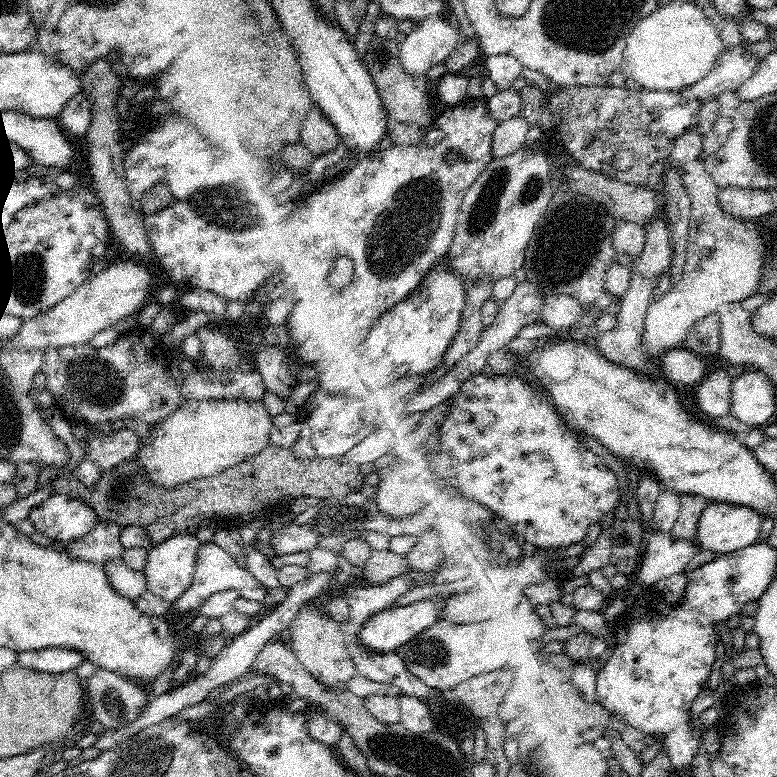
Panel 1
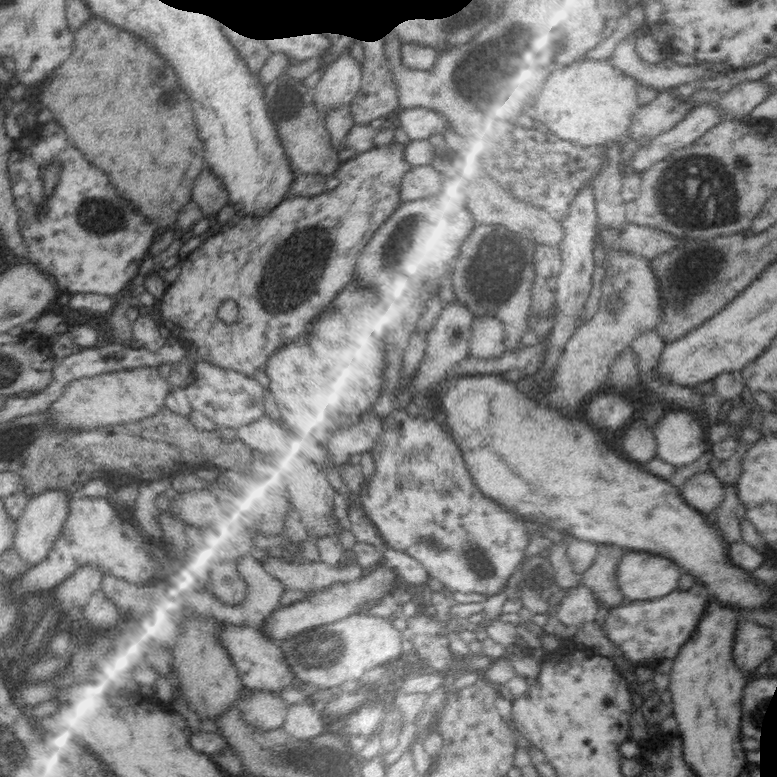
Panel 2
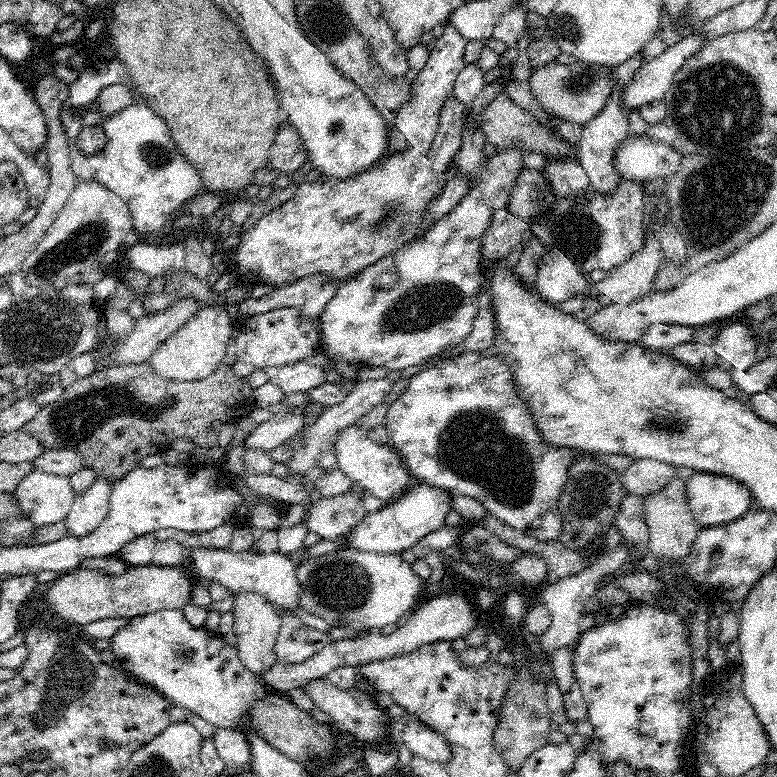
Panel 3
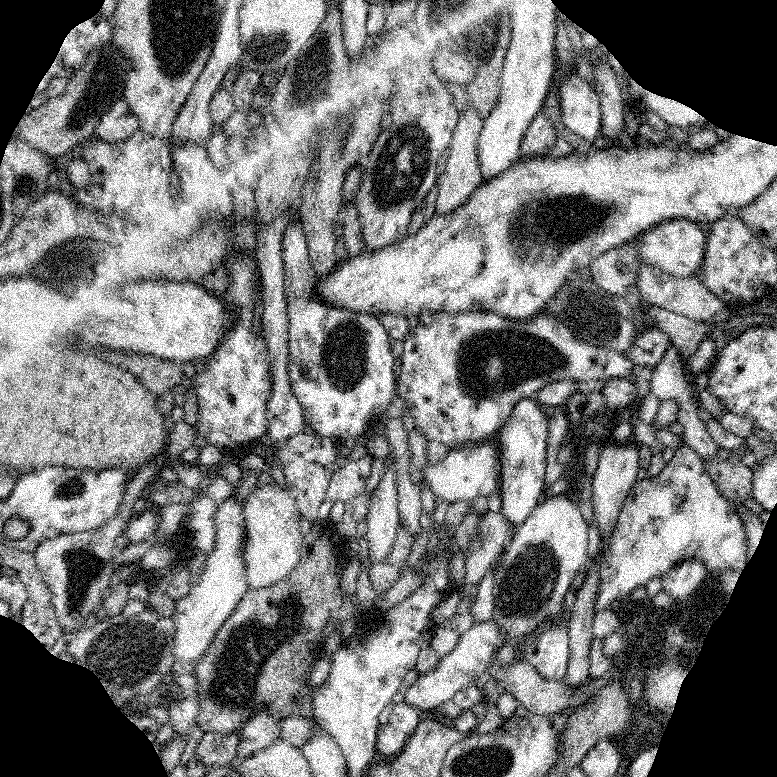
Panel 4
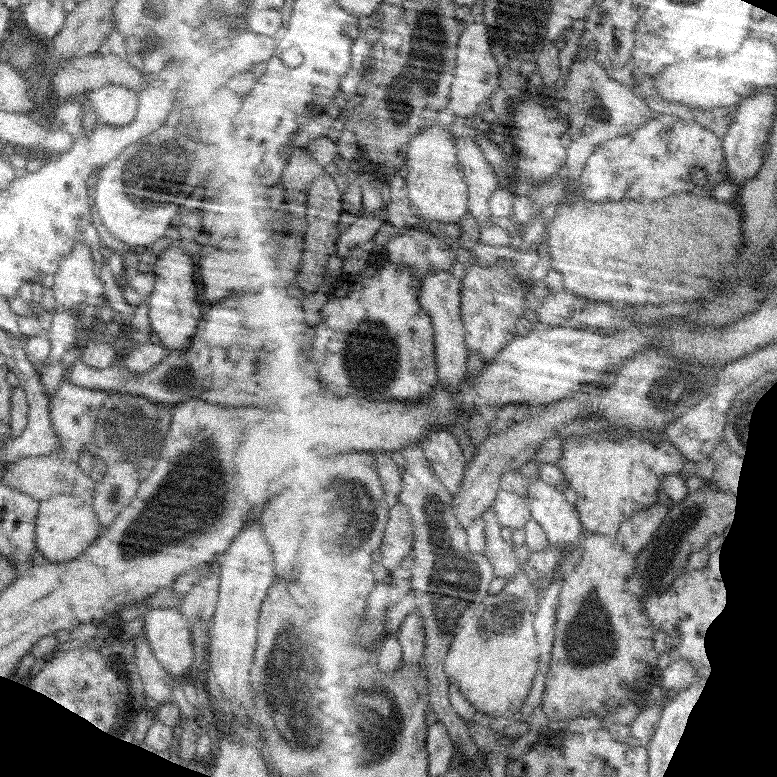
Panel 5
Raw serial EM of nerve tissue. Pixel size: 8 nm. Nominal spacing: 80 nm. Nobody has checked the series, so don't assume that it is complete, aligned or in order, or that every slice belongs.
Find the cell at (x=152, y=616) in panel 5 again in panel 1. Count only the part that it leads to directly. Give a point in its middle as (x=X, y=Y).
(x=753, y=400)

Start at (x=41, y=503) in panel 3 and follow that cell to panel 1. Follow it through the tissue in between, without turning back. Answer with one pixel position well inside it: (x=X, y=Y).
(x=131, y=584)

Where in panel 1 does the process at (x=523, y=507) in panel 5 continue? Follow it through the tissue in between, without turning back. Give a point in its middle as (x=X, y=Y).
(x=509, y=137)

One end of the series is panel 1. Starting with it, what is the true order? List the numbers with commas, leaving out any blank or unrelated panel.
1, 2, 3, 4, 5

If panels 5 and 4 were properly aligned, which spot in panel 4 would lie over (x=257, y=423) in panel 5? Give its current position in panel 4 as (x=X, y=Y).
(x=457, y=298)

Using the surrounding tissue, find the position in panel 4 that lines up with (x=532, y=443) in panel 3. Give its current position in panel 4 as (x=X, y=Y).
(x=517, y=319)

